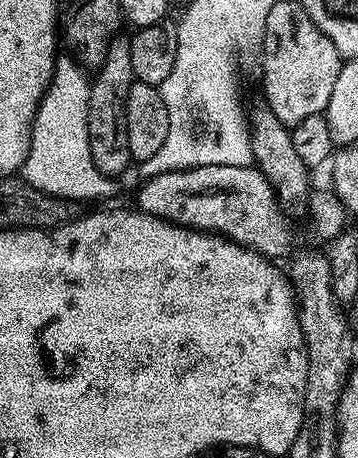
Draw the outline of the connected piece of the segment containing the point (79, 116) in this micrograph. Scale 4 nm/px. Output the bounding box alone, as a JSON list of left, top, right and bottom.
[20,56,115,203]

